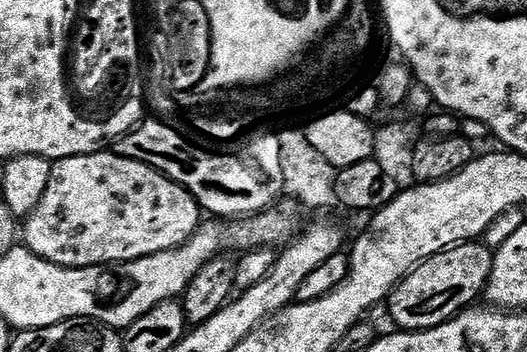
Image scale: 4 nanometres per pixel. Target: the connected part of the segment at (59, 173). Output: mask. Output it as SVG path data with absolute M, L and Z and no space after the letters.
M115 152L83 154L52 162L50 184L38 208L27 215L22 226L22 242L42 260L56 266L111 267L122 262L134 262L139 258L154 256L158 252L176 250L201 225L202 211L185 186L179 186L162 172L130 160Z

